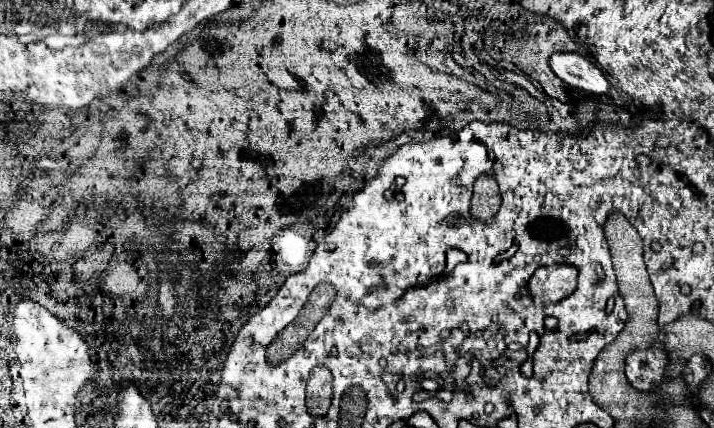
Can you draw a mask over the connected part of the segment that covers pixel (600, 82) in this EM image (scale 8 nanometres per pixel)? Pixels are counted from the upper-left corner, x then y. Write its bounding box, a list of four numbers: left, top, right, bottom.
[550,53,610,95]

